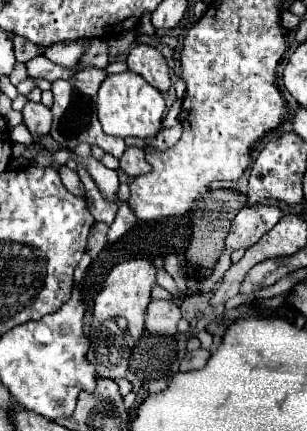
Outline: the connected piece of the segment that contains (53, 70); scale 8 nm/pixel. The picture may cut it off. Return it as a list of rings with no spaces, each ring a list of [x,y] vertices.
[[[43,54],[35,56],[33,60],[29,60],[27,64],[28,76],[33,78],[45,78],[49,82],[55,82],[57,78],[71,78],[71,74],[75,72],[73,68],[61,68],[57,64],[53,64],[51,60],[47,60]]]

